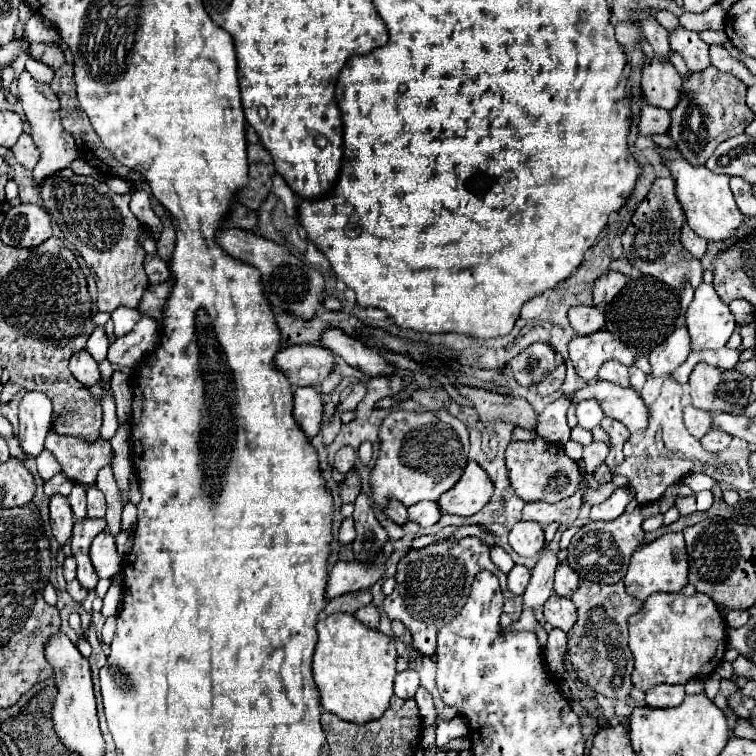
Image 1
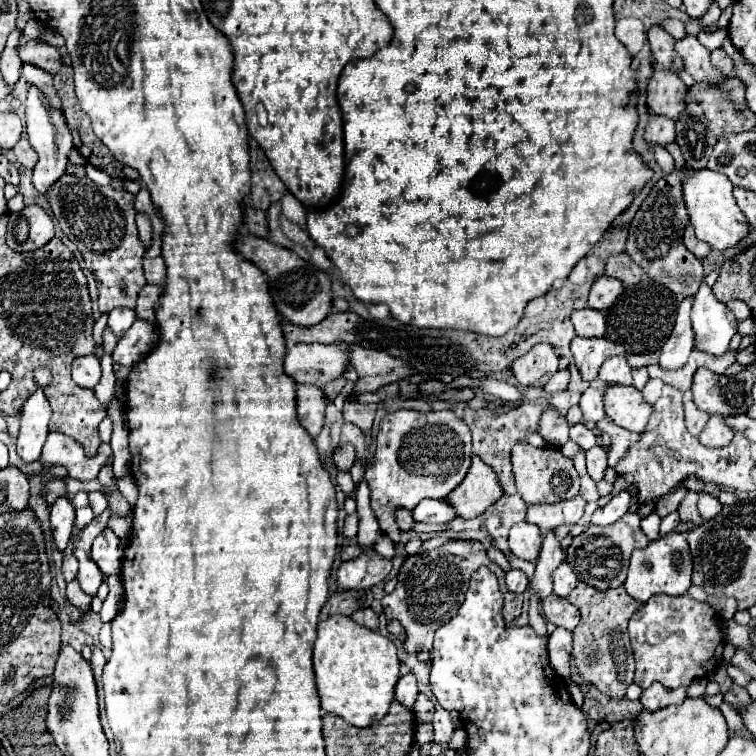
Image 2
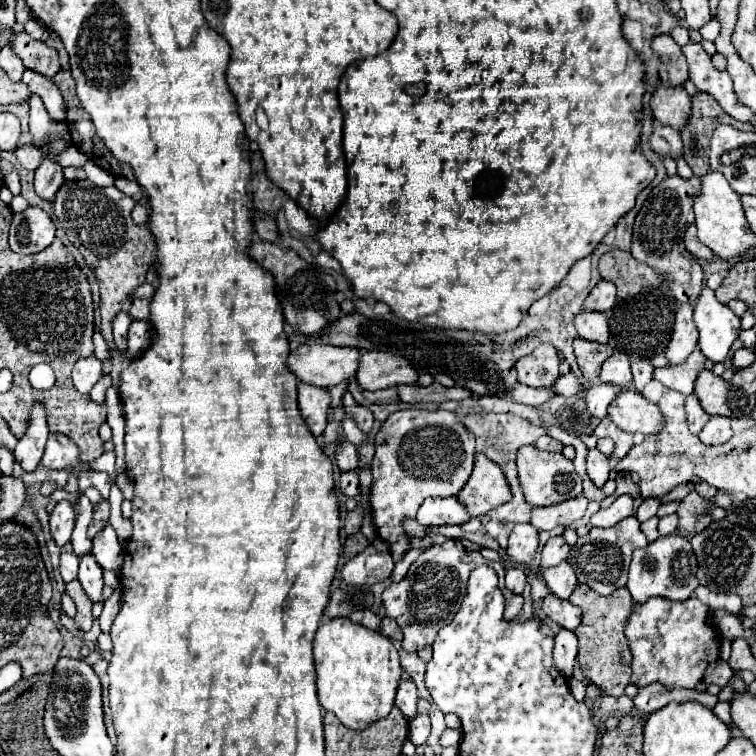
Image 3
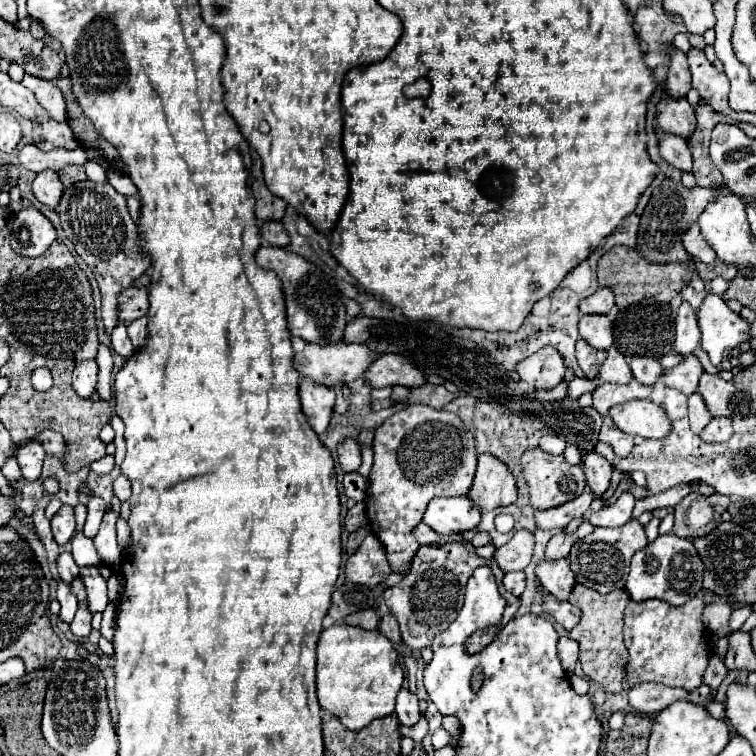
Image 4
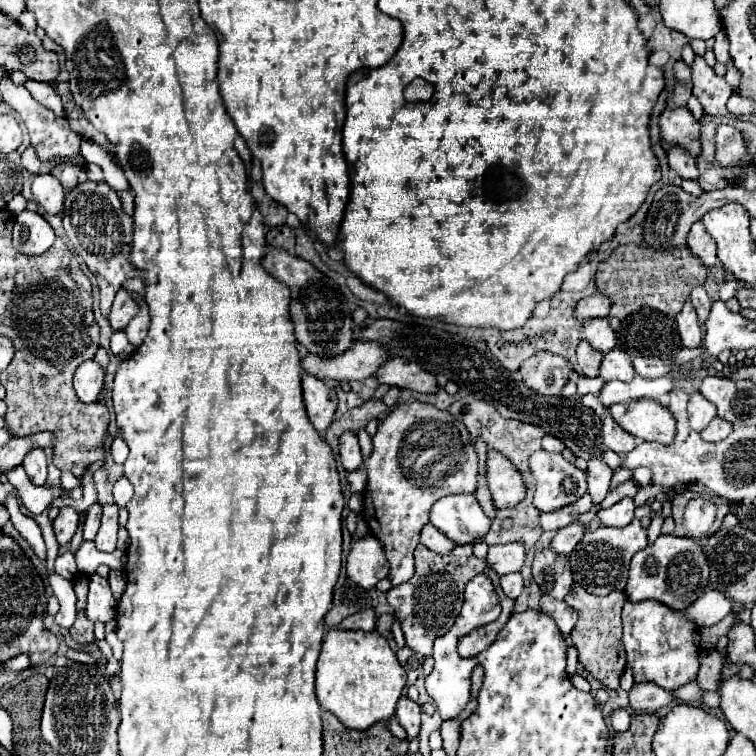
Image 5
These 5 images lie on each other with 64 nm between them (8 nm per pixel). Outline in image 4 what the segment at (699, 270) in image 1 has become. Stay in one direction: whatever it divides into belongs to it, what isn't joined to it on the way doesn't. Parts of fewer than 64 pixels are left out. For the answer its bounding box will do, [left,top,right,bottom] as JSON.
[638,178,714,312]

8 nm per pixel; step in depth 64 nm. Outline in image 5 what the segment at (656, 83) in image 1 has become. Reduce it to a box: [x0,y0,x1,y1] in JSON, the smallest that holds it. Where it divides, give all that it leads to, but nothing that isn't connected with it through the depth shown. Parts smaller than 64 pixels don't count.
[660,106,700,156]

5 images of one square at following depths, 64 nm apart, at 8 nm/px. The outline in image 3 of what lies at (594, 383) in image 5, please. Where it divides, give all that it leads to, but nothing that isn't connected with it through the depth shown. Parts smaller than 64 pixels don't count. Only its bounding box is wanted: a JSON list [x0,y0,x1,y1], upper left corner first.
[552,372,582,396]

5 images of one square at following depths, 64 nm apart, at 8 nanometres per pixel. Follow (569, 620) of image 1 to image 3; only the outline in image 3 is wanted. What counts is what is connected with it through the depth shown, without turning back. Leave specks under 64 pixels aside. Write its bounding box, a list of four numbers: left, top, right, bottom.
[542,594,580,630]

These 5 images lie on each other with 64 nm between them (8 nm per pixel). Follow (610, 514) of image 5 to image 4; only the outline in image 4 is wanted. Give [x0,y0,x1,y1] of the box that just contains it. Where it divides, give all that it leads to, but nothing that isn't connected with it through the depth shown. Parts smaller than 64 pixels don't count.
[590,492,634,526]

